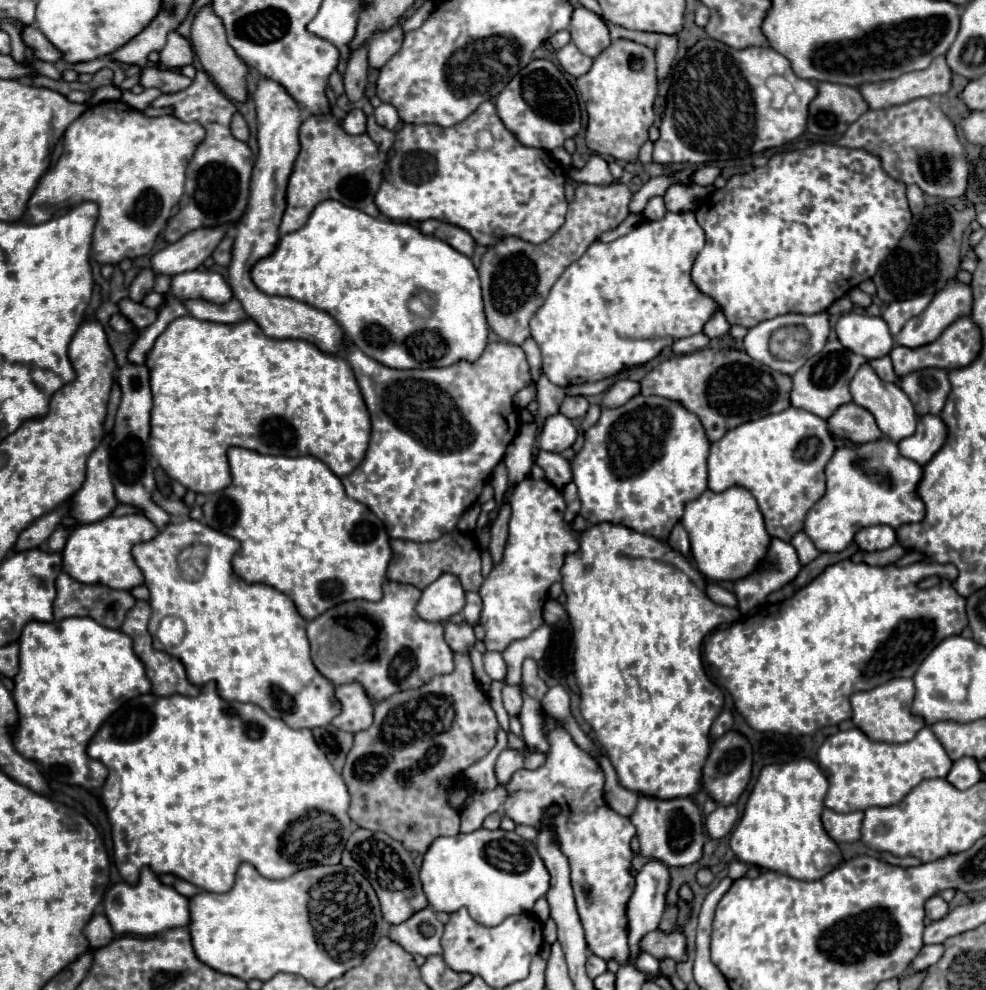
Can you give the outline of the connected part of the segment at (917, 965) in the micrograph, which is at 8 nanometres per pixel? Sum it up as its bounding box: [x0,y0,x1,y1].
[910,944,944,972]

